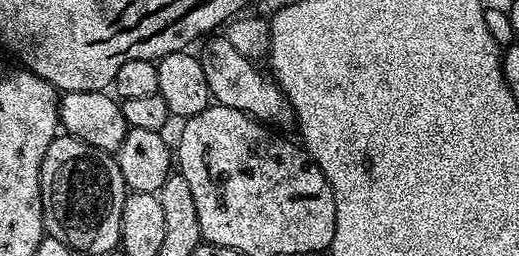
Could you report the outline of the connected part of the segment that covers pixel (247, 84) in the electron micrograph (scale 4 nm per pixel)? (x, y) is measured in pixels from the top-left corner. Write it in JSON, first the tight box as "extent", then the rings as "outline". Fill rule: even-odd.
{"extent":[197,37,295,128],"outline":[[[218,37],[207,38],[201,44],[202,51],[197,52],[200,69],[204,69],[204,78],[208,80],[211,100],[219,107],[243,111],[250,118],[275,128],[286,127],[289,123],[291,126],[295,122],[294,110],[273,78],[265,70],[257,71],[255,64],[241,56],[228,39],[214,38]]]}

